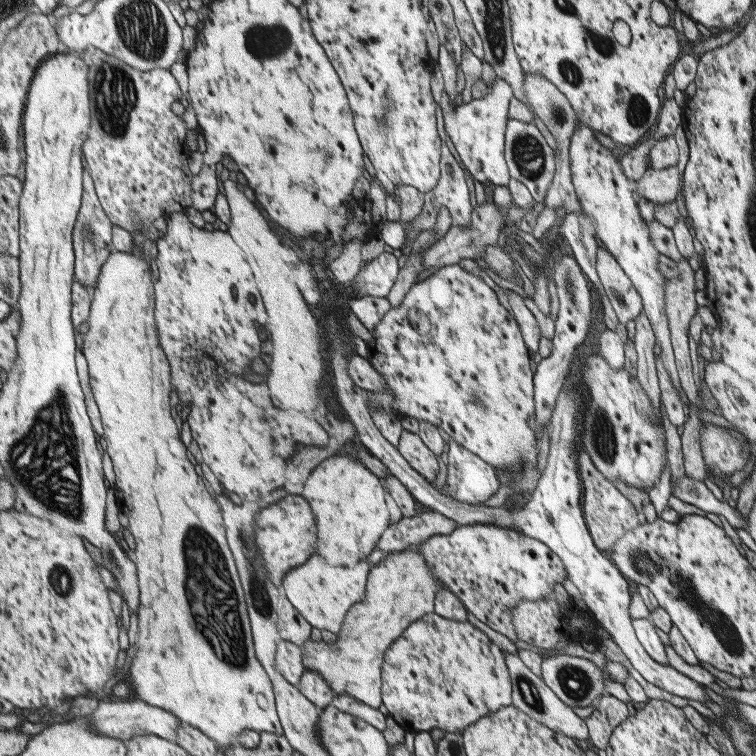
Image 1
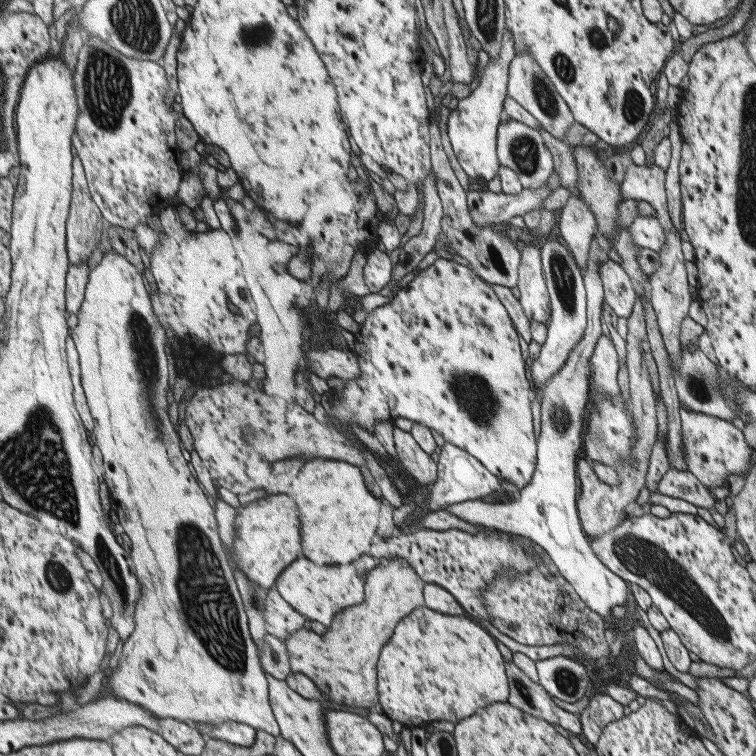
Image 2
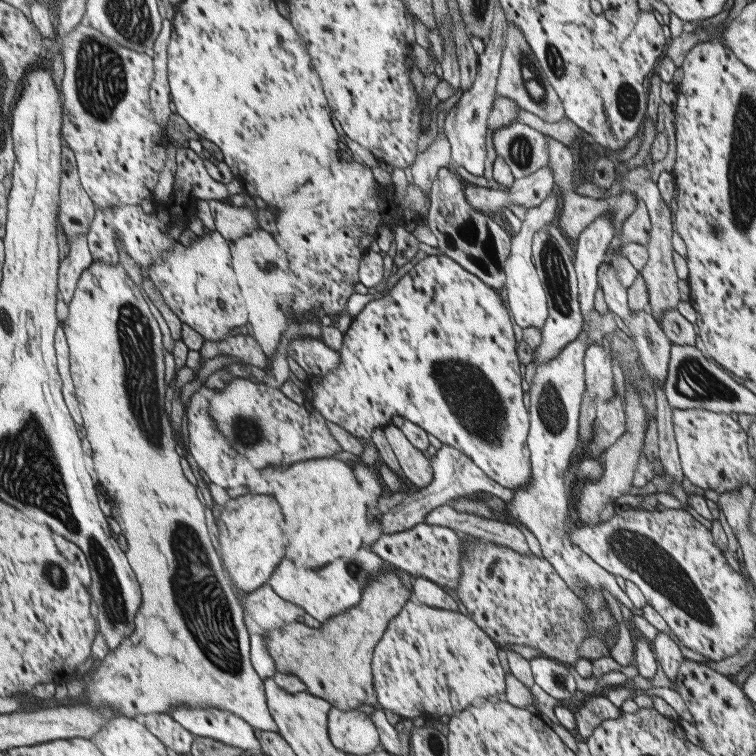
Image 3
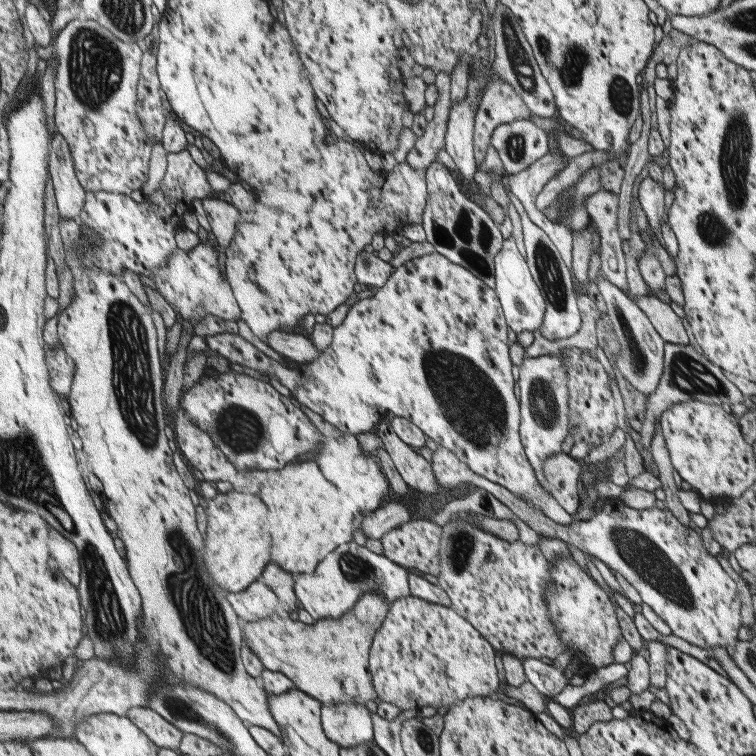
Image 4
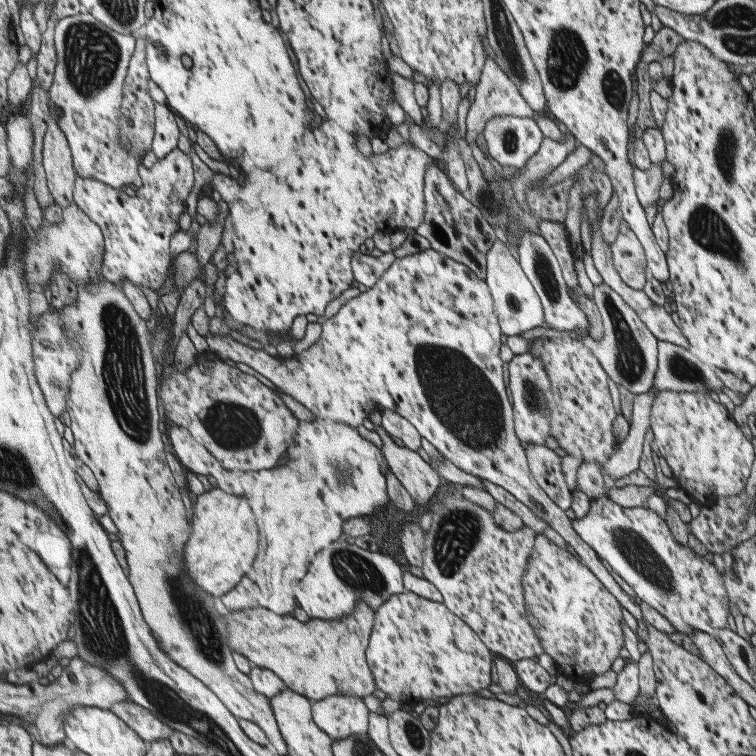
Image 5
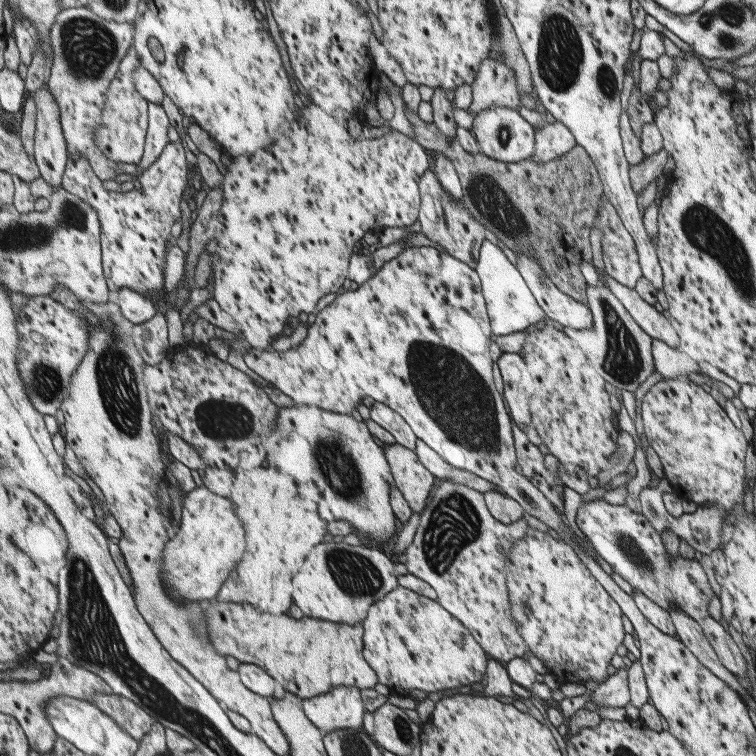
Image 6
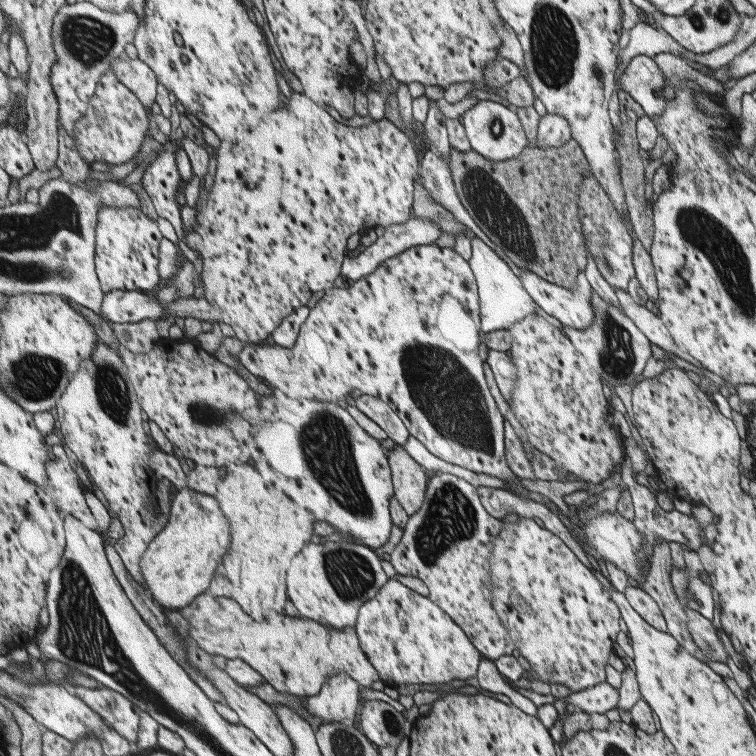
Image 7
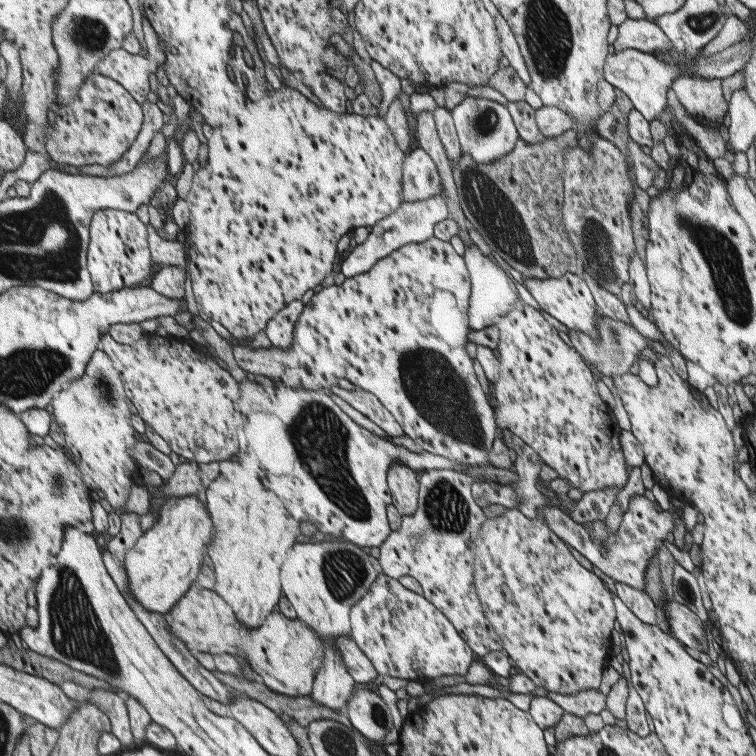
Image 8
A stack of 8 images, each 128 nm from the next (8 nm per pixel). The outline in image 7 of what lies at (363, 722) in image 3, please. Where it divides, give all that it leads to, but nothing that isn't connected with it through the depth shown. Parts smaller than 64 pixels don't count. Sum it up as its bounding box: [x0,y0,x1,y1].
[301,673,359,723]

